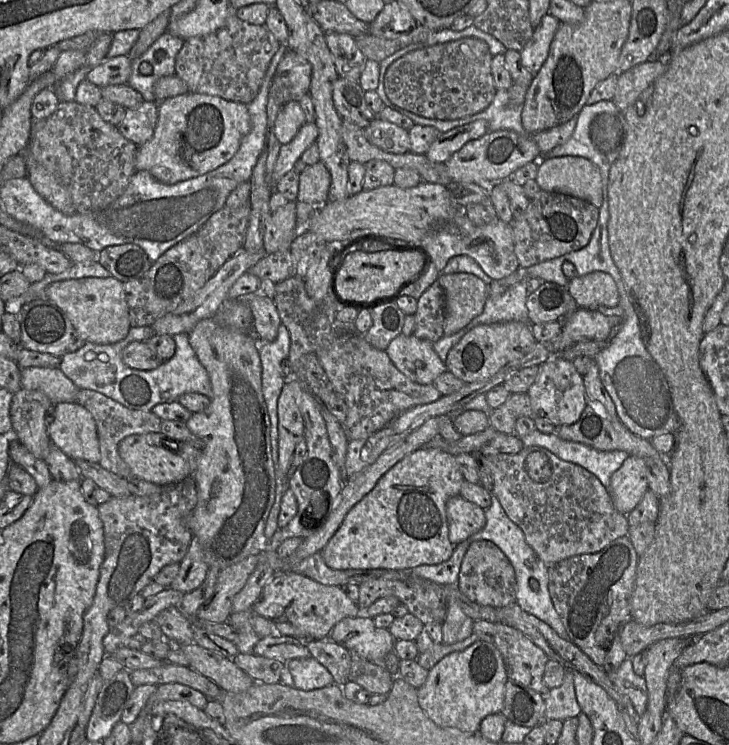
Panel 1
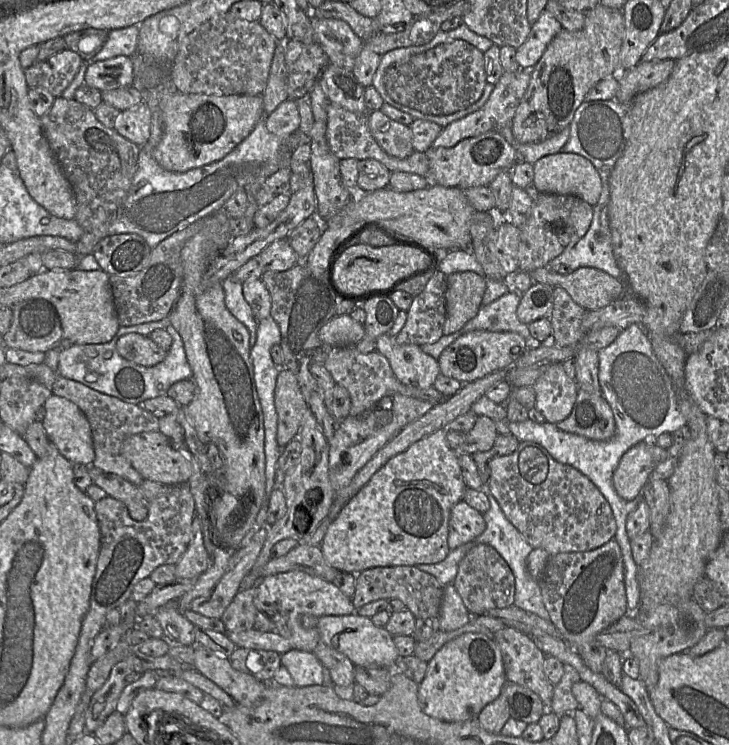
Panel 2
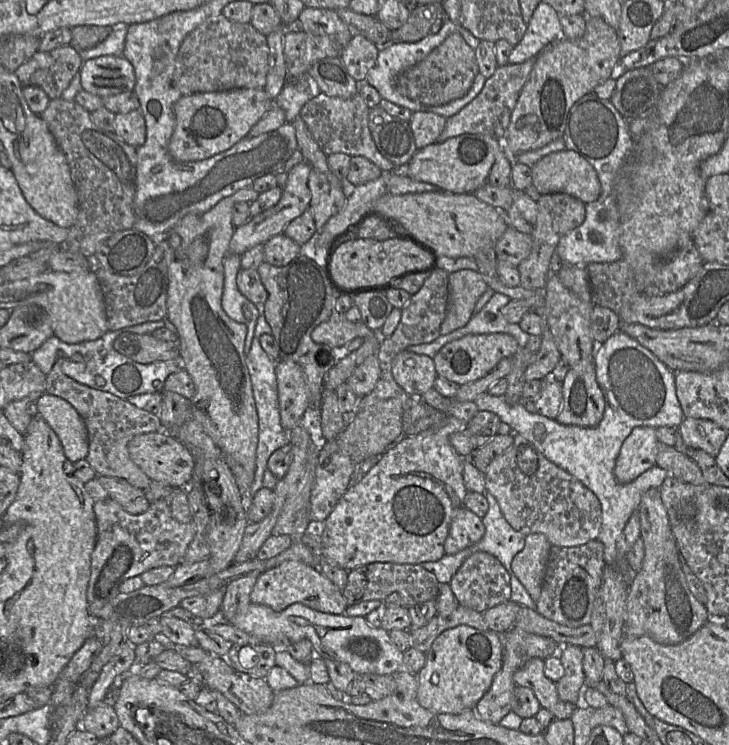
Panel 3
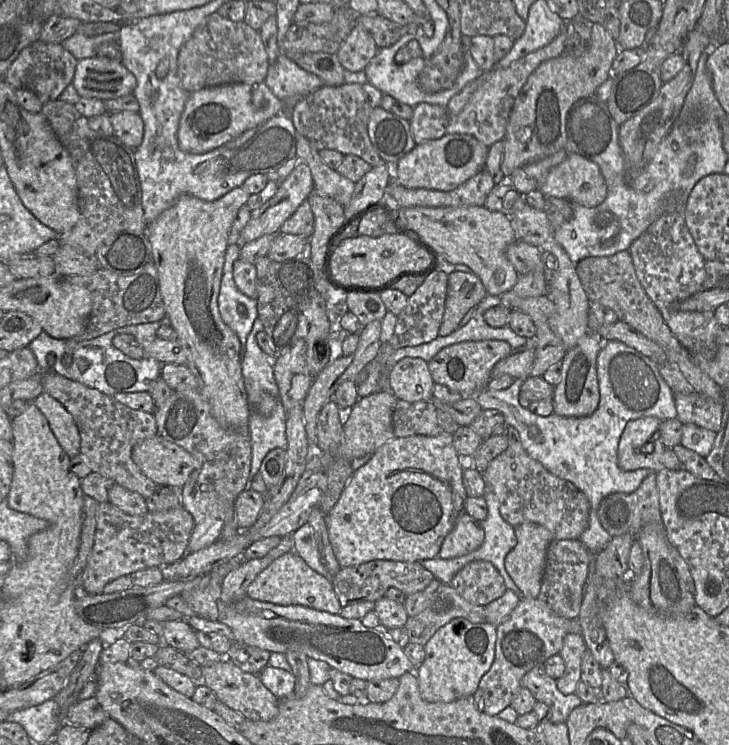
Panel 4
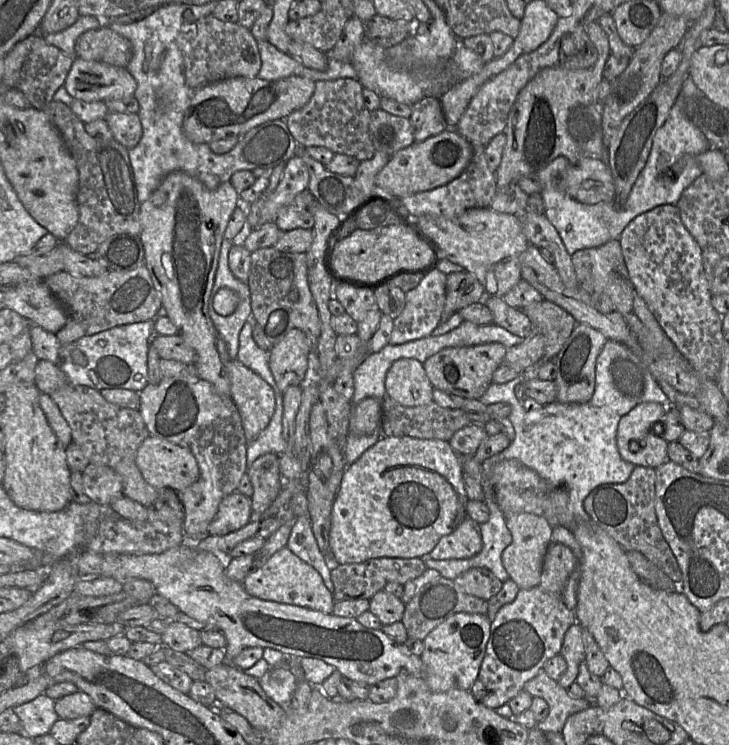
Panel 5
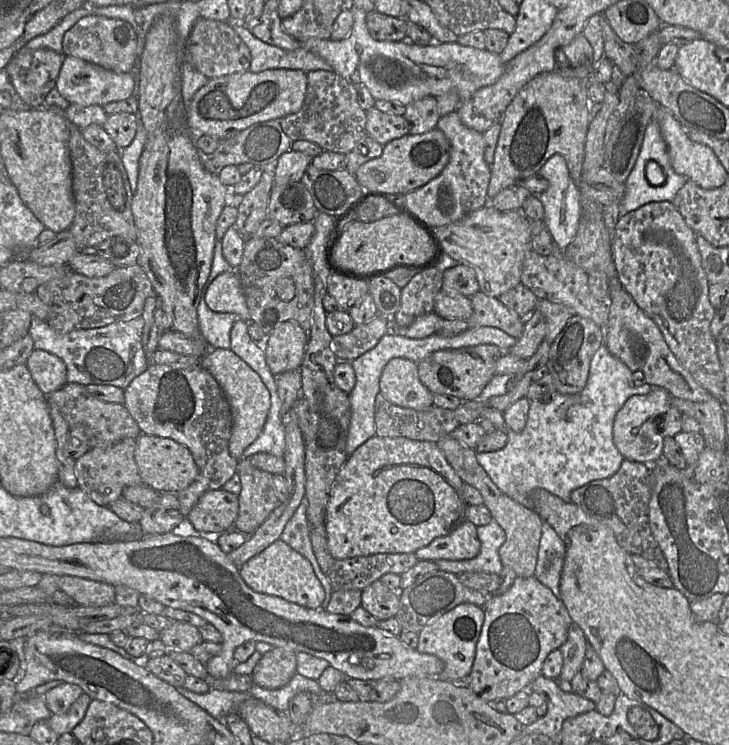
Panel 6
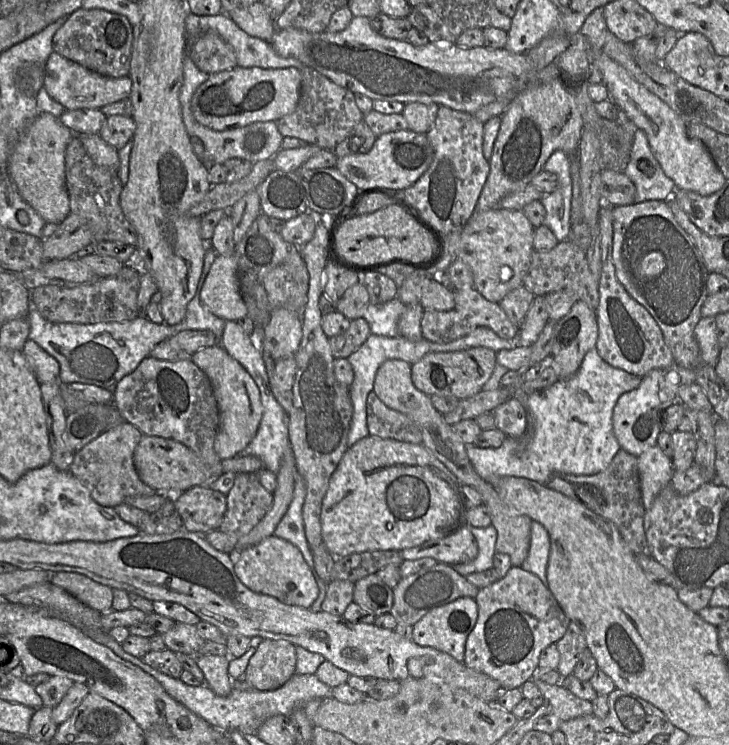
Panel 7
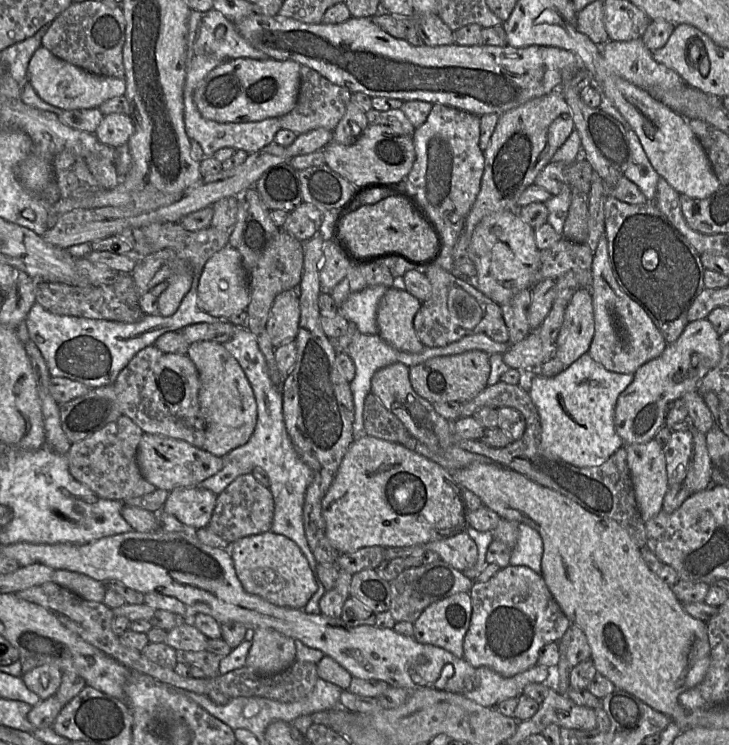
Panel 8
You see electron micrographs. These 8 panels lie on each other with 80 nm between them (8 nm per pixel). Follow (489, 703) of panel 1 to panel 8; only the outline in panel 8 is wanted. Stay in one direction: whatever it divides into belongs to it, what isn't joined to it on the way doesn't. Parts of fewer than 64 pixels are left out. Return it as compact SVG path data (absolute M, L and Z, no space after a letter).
M460 592L430 604L413 623L414 638L464 658L464 637L472 614L471 597Z

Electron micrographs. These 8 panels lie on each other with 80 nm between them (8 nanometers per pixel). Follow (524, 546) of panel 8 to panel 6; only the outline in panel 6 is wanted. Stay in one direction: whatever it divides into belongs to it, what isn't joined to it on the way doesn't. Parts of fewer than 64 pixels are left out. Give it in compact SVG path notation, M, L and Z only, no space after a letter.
M543 521L534 577L558 598L565 552L562 539L547 522Z

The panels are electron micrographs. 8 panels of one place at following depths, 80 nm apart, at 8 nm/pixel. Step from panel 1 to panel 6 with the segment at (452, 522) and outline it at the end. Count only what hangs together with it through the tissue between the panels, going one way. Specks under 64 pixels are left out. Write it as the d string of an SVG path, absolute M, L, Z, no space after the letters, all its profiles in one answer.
M465 520L446 536L435 538L427 546L418 549L414 555L420 560L467 560L475 558L481 549L477 526Z

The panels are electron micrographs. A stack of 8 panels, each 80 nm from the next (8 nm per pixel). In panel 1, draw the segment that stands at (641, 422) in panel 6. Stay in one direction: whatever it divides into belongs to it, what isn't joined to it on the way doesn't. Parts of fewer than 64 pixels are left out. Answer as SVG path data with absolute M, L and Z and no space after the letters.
M628 456L610 481L610 496L615 509L627 516L648 490L647 461Z

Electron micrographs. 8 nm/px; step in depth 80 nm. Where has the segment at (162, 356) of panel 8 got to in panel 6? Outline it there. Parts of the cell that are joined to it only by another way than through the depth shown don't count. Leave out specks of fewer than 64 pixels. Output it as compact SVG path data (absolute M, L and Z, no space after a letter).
M150 363L146 370L124 389L123 405L138 424L142 434L174 440L192 453L199 468L198 478L188 488L176 493L181 513L185 518L204 493L222 489L223 485L237 473L240 459L232 457L229 452L232 428L229 404L217 381L201 367L179 369Z

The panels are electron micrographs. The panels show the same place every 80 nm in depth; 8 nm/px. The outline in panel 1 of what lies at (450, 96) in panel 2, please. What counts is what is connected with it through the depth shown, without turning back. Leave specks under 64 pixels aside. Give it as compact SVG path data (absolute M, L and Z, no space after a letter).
M474 37L415 50L388 67L384 76L384 91L394 104L425 118L456 120L470 116L486 109L495 97L497 90L491 74L492 58L487 43Z

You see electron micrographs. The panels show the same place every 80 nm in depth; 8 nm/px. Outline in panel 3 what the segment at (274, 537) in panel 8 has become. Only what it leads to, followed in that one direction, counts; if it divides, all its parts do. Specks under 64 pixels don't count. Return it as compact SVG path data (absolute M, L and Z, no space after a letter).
M286 561L259 575L250 593L250 600L251 603L270 607L276 612L295 603L335 615L345 614L348 607L342 591L331 580L324 576L318 568L300 561Z

